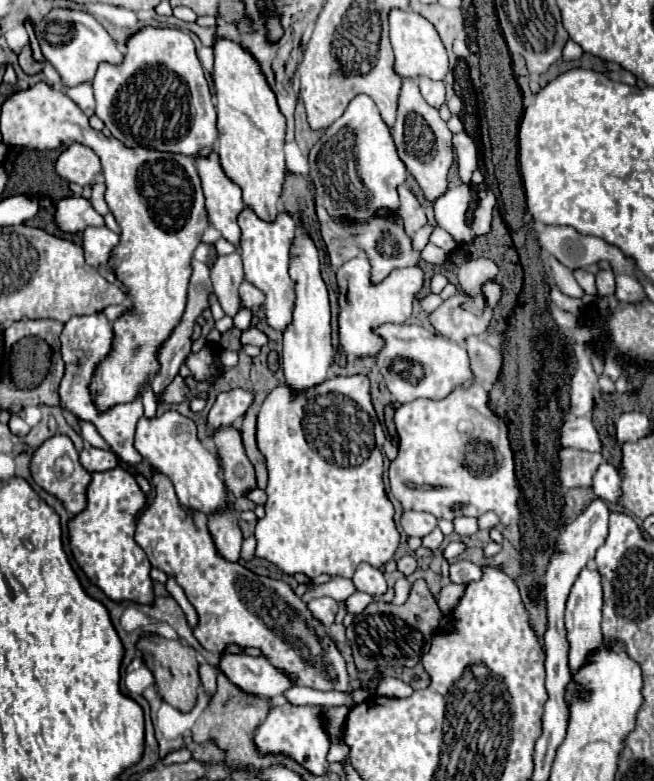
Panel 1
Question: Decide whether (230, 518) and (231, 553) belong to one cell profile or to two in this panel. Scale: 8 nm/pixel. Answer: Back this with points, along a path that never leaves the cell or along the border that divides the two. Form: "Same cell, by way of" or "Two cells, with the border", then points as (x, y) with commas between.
Same cell, by way of (230, 536)

